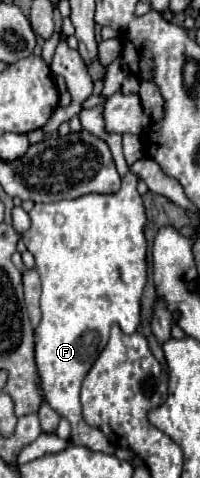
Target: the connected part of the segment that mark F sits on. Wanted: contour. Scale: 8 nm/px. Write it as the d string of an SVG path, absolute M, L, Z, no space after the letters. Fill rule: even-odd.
M129 170L123 176L121 190L115 194L85 194L73 200L59 200L53 204L35 204L29 212L31 228L23 232L23 242L27 250L35 256L35 268L41 276L43 294L41 294L41 324L35 330L35 362L41 376L41 388L45 400L51 408L69 420L71 424L71 442L83 444L95 452L113 454L115 446L103 436L101 430L95 430L83 422L79 388L105 348L109 340L109 330L113 324L119 324L125 334L133 334L141 320L141 294L147 284L147 240L145 240L145 208L137 192L137 176Z

